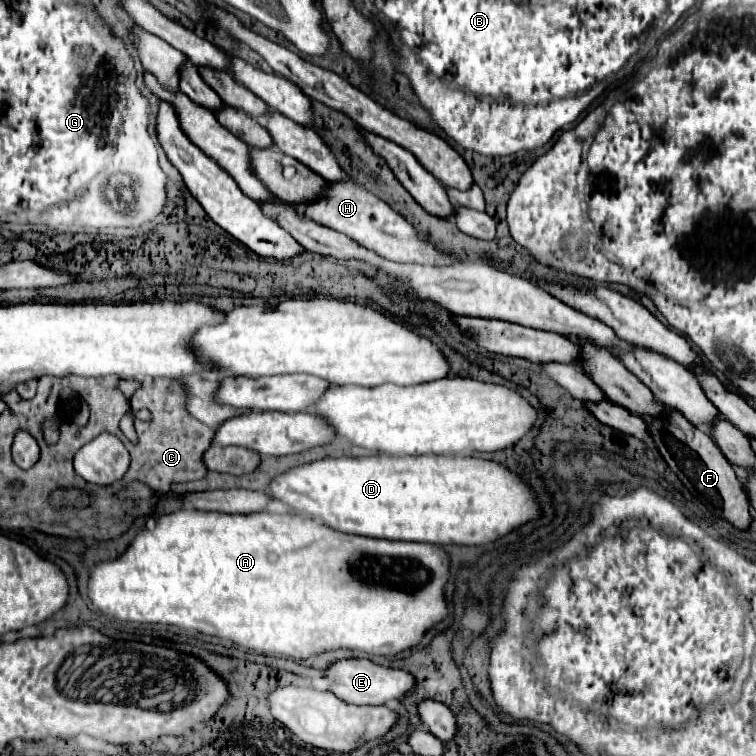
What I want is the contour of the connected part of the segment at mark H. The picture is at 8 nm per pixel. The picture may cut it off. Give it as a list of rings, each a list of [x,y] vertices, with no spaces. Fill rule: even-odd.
[[[338,180],[338,182],[326,182],[324,194],[320,200],[310,200],[310,204],[304,204],[304,212],[310,220],[318,222],[320,226],[332,228],[336,232],[342,232],[344,236],[352,238],[360,246],[378,252],[386,260],[396,260],[404,264],[434,264],[434,266],[450,266],[456,260],[450,256],[450,252],[438,252],[428,242],[420,240],[416,236],[416,230],[410,222],[406,222],[398,212],[388,208],[380,198],[372,196],[358,184],[350,180]]]

